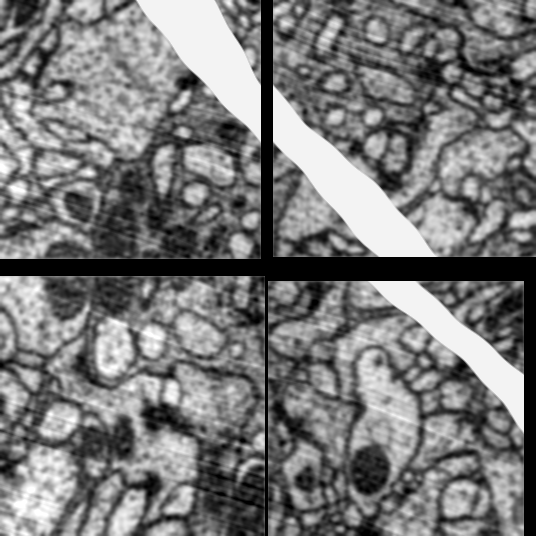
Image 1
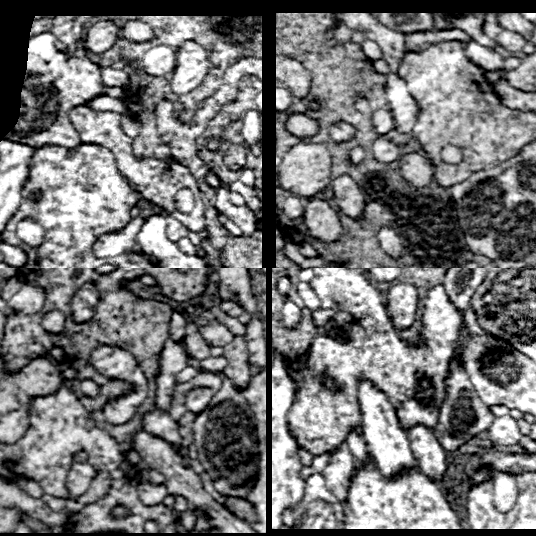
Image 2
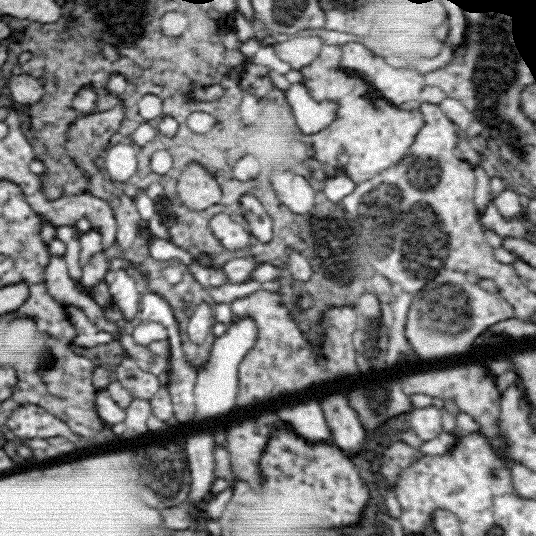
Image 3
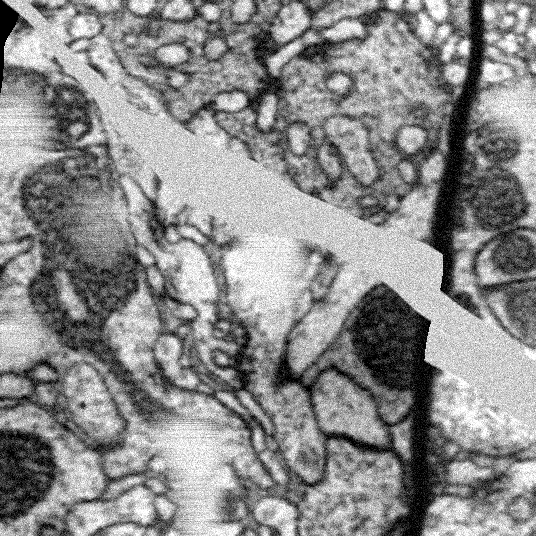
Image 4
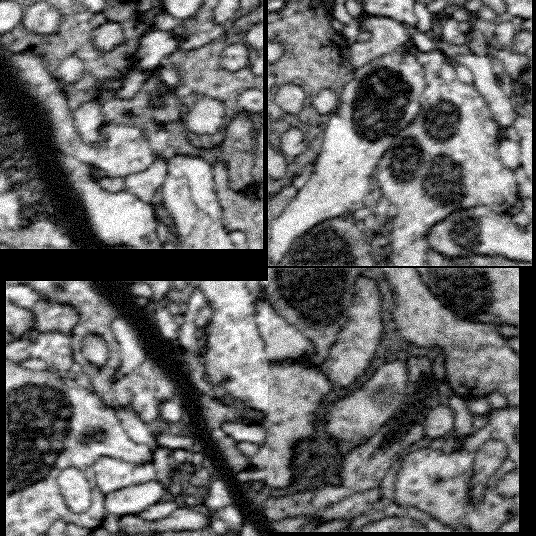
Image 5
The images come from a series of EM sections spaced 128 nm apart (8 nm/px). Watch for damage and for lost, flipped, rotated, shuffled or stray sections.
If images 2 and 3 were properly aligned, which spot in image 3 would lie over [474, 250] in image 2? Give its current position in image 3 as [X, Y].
[378, 262]

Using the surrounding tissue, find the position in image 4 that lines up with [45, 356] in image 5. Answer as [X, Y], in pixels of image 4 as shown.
[34, 390]

